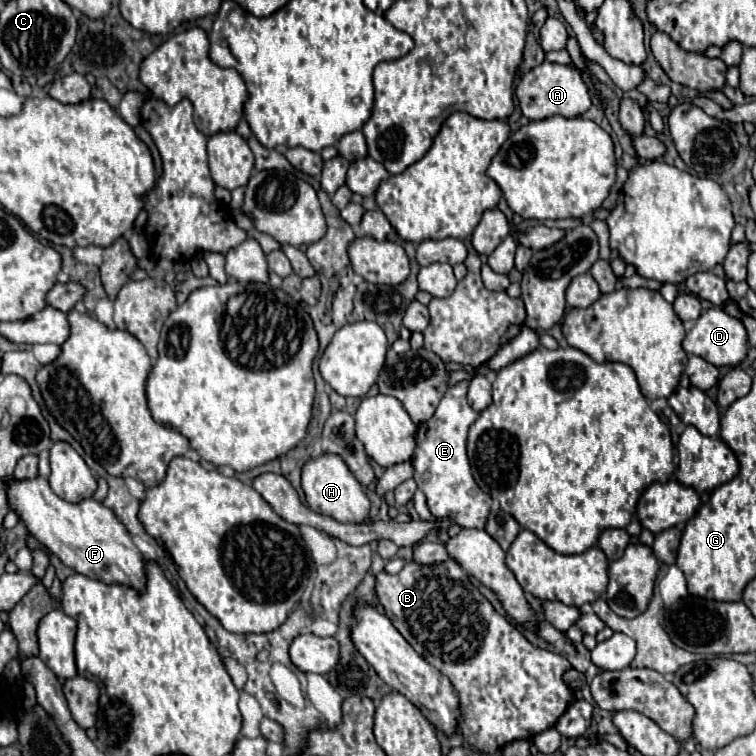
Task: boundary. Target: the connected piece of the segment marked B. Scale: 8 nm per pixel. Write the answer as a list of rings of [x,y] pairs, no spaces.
[[[454,560],[432,566],[406,562],[396,576],[380,572],[376,576],[376,594],[396,630],[428,664],[450,678],[460,700],[458,732],[482,754],[496,754],[502,746],[514,740],[530,740],[552,728],[574,702],[574,688],[564,680],[564,672],[568,672],[572,664],[564,656],[530,644],[526,636],[506,620],[506,616],[494,610],[490,600],[484,598]]]

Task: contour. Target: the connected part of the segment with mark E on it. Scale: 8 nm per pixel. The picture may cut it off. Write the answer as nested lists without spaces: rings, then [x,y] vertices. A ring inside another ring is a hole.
[[[462,380],[460,384],[448,388],[434,416],[418,426],[412,464],[414,464],[414,482],[424,492],[432,516],[436,516],[438,520],[448,520],[450,524],[458,524],[462,528],[482,530],[490,514],[492,498],[480,490],[470,472],[470,461],[466,450],[468,428],[478,418],[478,414],[468,404],[466,395],[468,386],[470,381]]]

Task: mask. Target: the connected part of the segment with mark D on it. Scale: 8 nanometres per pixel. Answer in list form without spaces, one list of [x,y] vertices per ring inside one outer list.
[[[710,308],[696,320],[692,330],[686,332],[682,348],[686,350],[686,354],[696,354],[700,358],[708,356],[708,362],[714,366],[736,366],[746,358],[748,340],[746,340],[744,324],[738,318],[730,316],[720,308]]]

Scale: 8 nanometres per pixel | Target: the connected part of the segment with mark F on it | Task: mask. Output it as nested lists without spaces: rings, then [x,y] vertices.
[[[36,478],[22,482],[12,480],[8,486],[8,504],[18,512],[28,532],[56,554],[64,566],[106,584],[130,586],[140,594],[146,590],[146,560],[134,546],[126,526],[102,502],[88,498],[70,504],[58,498],[46,480]]]

